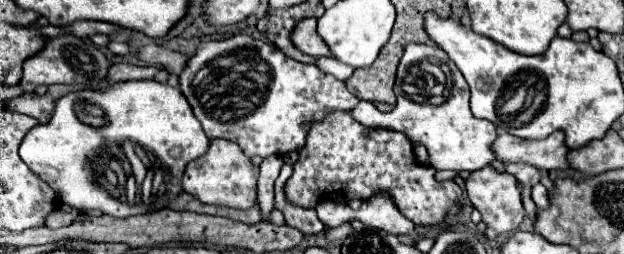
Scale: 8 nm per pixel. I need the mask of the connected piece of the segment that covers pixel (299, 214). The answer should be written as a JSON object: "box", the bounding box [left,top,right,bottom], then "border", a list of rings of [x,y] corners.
{"box":[274,164,324,234],"border":[[[284,164],[282,170],[280,170],[280,176],[274,184],[274,192],[276,192],[276,198],[274,198],[274,208],[280,210],[284,214],[284,220],[288,226],[300,230],[302,234],[318,234],[324,230],[324,224],[318,220],[316,216],[316,210],[308,210],[308,208],[298,208],[298,206],[292,206],[286,202],[284,198],[284,184],[286,180],[292,176],[292,166]]]}

